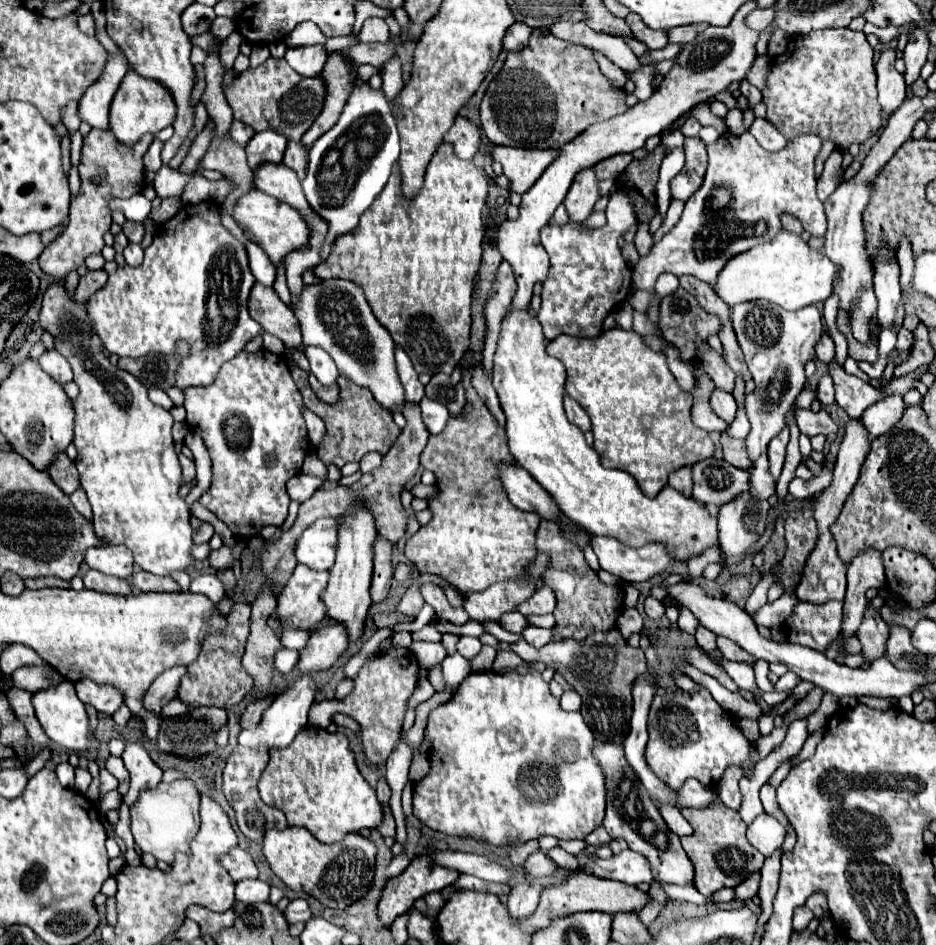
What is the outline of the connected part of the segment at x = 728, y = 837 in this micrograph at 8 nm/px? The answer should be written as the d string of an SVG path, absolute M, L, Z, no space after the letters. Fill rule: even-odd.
M714 804L714 808L682 808L680 812L694 828L692 836L682 838L682 848L694 862L694 886L700 894L708 896L720 888L734 888L762 868L764 856L746 840L746 824L736 810Z

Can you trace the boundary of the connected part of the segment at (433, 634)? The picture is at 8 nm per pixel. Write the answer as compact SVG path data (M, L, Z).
M428 622L422 630L412 632L412 640L414 642L418 642L418 640L424 640L424 642L440 642L442 640L442 634L436 630L436 626L432 622Z

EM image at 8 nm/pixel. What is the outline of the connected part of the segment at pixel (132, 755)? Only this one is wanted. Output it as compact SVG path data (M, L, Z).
M126 744L122 760L130 772L130 790L124 796L124 802L130 806L140 790L156 788L162 782L162 770L140 744Z

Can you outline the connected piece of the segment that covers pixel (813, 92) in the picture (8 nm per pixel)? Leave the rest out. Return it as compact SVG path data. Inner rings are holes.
M850 28L816 30L800 38L792 38L784 54L772 60L762 100L768 108L768 120L790 140L802 132L818 132L824 140L832 138L838 148L848 148L852 142L864 142L880 128L880 108L876 102L876 72L872 66L874 50L868 44L864 32ZM862 110L862 122L854 122Z

